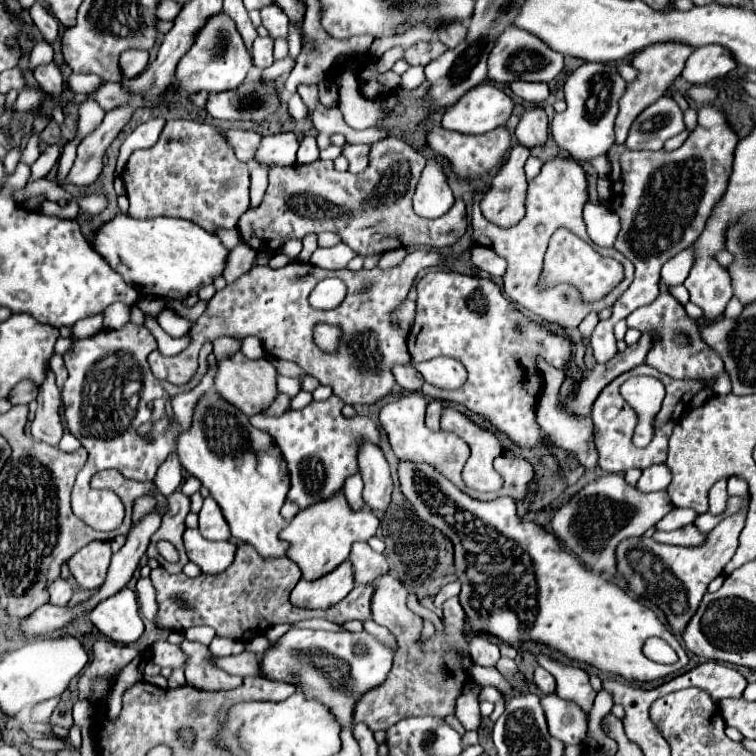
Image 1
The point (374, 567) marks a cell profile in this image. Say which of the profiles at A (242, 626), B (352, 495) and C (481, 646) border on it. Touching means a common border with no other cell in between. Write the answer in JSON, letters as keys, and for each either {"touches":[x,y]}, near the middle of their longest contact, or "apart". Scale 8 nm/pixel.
{"A":{"touches":[365,583]},"B":"apart","C":"apart"}

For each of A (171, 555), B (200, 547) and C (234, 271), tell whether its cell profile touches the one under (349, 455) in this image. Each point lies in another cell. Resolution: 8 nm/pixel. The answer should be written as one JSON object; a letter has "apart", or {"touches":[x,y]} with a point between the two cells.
{"A":"apart","B":"apart","C":"apart"}

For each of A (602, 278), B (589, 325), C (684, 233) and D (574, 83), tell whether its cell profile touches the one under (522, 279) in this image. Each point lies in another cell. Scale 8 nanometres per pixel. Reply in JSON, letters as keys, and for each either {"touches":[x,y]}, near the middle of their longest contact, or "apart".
{"A":{"touches":[547,246]},"B":{"touches":[585,316]},"C":{"touches":[631,280]},"D":{"touches":[573,158]}}

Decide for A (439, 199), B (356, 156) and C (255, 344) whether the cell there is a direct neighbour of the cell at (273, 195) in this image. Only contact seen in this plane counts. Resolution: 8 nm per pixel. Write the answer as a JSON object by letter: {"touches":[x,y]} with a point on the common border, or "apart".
{"A":{"touches":[414,193]},"B":{"touches":[365,168]},"C":"apart"}

